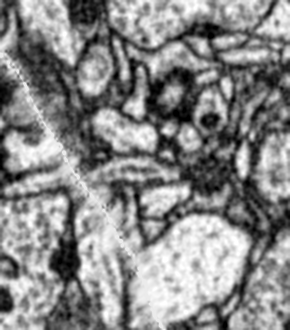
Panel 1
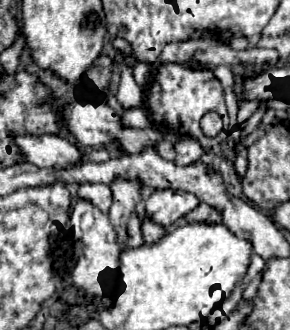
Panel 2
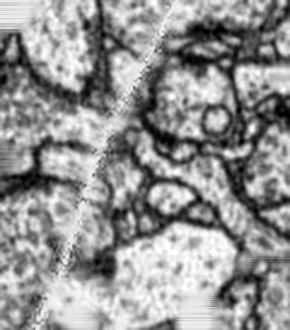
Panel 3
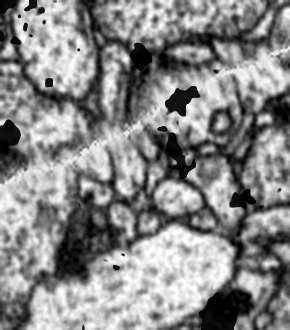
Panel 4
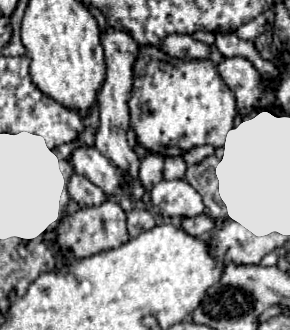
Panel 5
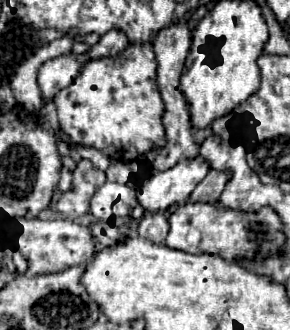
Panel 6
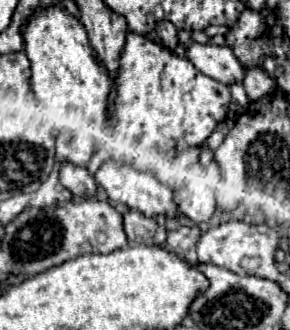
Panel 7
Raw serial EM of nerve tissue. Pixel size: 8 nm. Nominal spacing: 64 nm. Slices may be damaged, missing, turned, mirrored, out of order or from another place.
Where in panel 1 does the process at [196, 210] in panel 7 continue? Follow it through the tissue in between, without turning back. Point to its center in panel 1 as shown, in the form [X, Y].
[158, 200]

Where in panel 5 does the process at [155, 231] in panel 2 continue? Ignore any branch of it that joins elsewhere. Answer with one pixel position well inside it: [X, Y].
[138, 221]

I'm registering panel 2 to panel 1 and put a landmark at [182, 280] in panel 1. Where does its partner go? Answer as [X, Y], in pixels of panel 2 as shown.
[184, 286]

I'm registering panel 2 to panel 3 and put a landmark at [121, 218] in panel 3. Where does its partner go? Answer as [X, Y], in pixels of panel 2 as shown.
[121, 223]

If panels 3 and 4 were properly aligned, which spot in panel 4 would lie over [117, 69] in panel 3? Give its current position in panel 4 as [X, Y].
[112, 67]

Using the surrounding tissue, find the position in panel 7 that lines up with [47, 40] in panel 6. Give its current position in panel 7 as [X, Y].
[235, 35]

